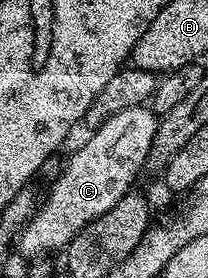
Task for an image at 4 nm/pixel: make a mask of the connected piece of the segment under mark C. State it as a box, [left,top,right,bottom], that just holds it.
[16,105,159,260]

